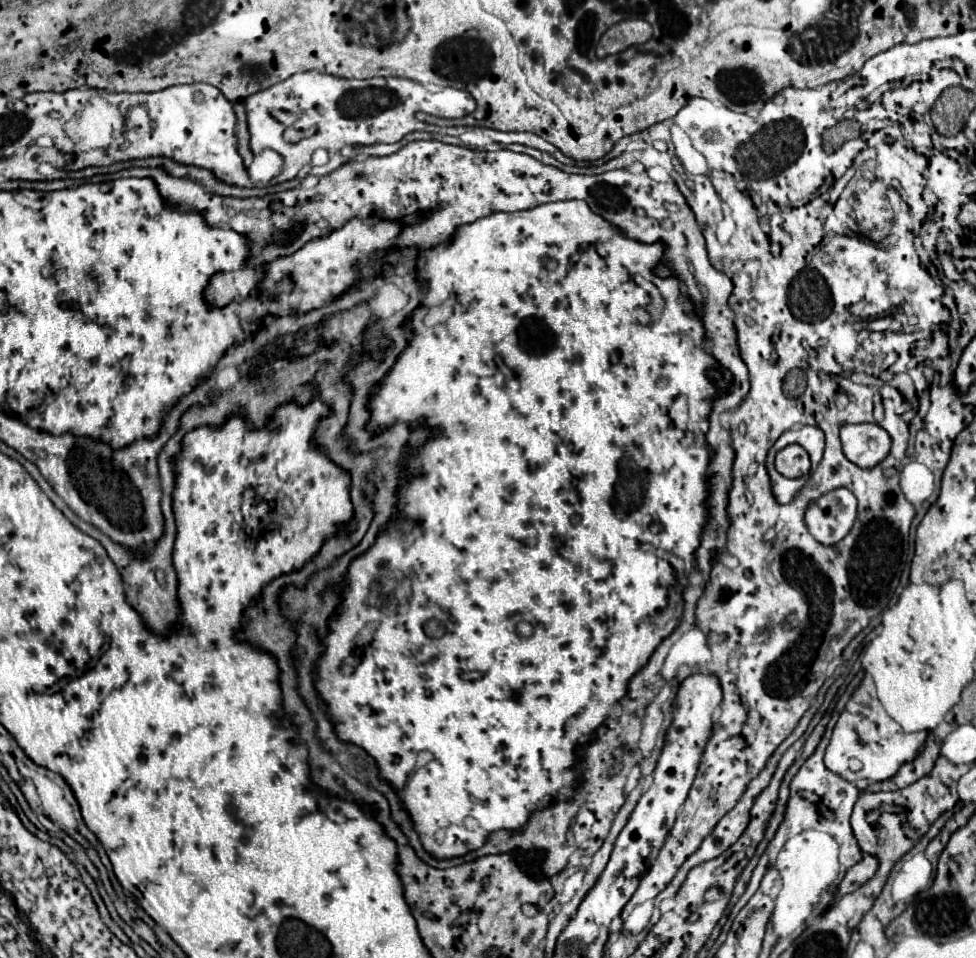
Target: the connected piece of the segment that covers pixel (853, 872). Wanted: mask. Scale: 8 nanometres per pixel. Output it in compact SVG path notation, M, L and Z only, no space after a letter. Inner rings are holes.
M866 854L858 864L854 864L854 866L846 872L844 880L842 880L840 886L838 886L838 892L840 892L840 894L848 894L848 892L858 890L866 880L870 880L870 878L874 876L876 870L878 870L878 858Z

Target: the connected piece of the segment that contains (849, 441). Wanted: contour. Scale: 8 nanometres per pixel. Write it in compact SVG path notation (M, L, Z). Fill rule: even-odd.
M842 424L842 450L860 468L876 466L890 450L890 436L878 424Z

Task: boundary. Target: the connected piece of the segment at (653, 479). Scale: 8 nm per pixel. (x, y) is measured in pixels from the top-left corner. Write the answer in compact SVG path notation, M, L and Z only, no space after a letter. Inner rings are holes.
M584 200L550 202L522 212L492 212L482 220L458 226L450 240L436 244L426 252L418 252L418 280L424 282L424 300L408 316L408 346L368 396L370 418L366 430L384 432L398 422L406 422L412 428L426 424L434 430L434 434L420 448L404 448L402 478L406 478L406 482L396 486L396 524L390 524L386 530L378 532L374 544L348 564L344 588L340 592L340 604L328 618L328 630L322 638L324 652L314 664L314 688L318 688L318 696L326 700L326 718L334 726L338 740L360 746L376 760L380 778L392 788L398 788L402 806L406 812L410 812L410 820L414 820L414 828L418 828L424 850L438 860L458 858L482 848L482 844L486 844L486 836L490 836L490 832L498 832L498 828L518 832L518 828L530 820L530 812L546 808L546 804L550 804L550 800L554 800L562 788L574 788L574 744L582 744L582 740L590 740L590 736L594 736L594 728L598 728L598 724L610 716L618 700L626 696L626 680L630 680L630 676L634 676L634 672L638 672L638 668L650 660L650 652L654 652L654 648L658 648L658 644L678 626L680 614L674 614L674 610L670 614L670 608L678 608L672 602L672 594L678 584L678 568L674 564L676 560L672 558L680 558L682 588L686 588L688 576L694 570L694 548L698 548L702 542L706 516L710 516L710 446L706 444L706 434L714 384L710 384L710 376L706 376L706 372L710 372L710 368L718 368L718 364L714 364L714 356L706 352L706 332L702 332L702 320L694 316L690 300L686 302L682 292L678 302L674 302L676 298L670 298L670 320L662 318L660 322L654 322L652 314L648 312L648 292L640 288L628 274L628 268L632 268L636 272L648 270L646 274L652 276L654 264L660 264L662 260L662 252L664 248L660 242L638 244L638 240L620 236L614 224L592 212ZM596 248L608 250L608 258L602 258ZM450 294L456 294L456 304L448 322L444 326L424 328L422 318L426 308L438 306ZM528 316L542 318L554 336L550 336L550 332L546 332L538 320L526 320L526 324L522 324L522 336L518 336L518 324ZM550 344L554 344L554 348L546 350ZM612 354L618 354L618 362L612 360ZM680 394L688 396L690 410L696 410L696 430L700 418L700 432L696 432L696 442L690 448L682 446L684 432L676 428L670 418L670 406ZM622 474L624 484L620 486L624 486L624 490L620 490L620 510L614 510L616 486ZM402 572L408 576L404 580L412 582L408 592L412 598L398 598L404 594L402 588L398 588L398 580L402 582ZM432 618L438 618L444 624L444 636L426 636L424 622ZM520 622L532 624L534 634L520 636L516 630ZM368 624L376 624L376 630L366 646L358 646L356 636ZM420 752L432 754L432 760L424 762L424 766L418 766ZM410 772L414 772L412 780L408 778Z

